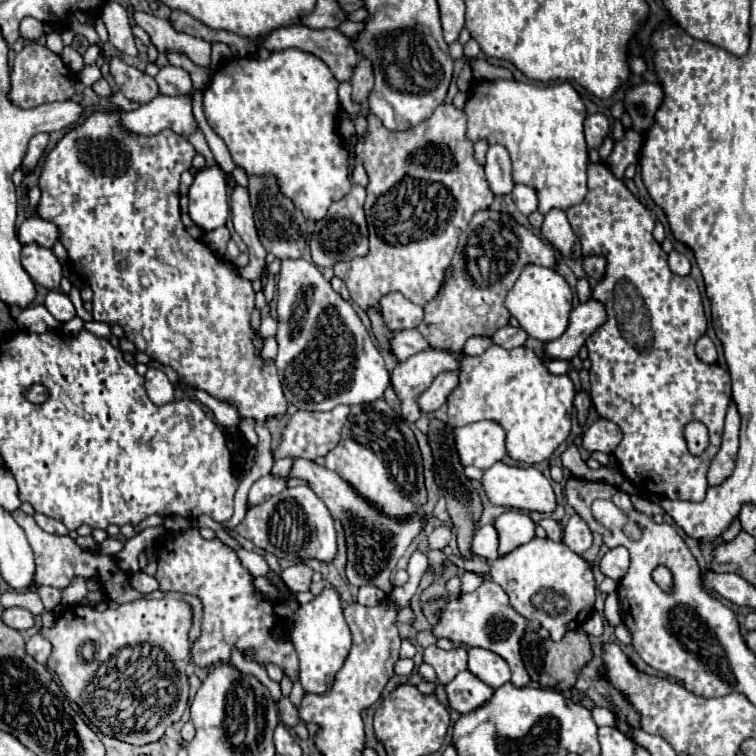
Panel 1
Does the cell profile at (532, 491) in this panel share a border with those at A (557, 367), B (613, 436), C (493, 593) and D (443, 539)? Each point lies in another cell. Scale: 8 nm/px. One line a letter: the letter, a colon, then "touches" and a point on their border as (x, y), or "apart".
A: apart
B: apart
C: apart
D: apart

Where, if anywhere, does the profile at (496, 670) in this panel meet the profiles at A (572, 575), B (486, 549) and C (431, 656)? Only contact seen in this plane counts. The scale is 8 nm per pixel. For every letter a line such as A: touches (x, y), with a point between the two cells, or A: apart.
A: apart
B: apart
C: touches (467, 658)

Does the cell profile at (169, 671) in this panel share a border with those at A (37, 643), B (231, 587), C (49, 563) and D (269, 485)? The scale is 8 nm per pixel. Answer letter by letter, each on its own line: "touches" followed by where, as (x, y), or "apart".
A: touches (50, 643)
B: touches (190, 651)
C: touches (138, 598)
D: apart

